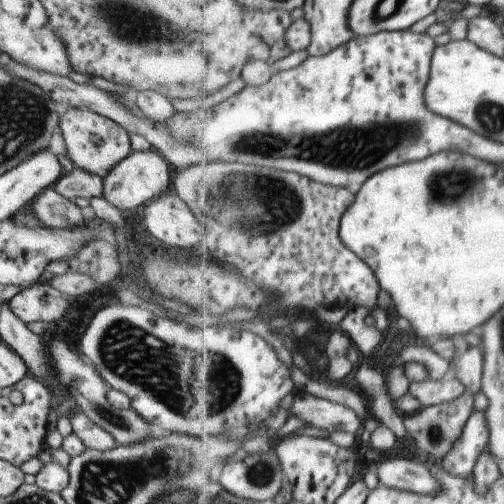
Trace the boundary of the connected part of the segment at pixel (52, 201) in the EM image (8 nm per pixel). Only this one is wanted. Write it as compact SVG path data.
M54 187L45 188L40 194L37 194L36 200L28 206L27 211L30 211L40 224L49 228L76 228L76 226L82 226L88 222L74 200L64 198L58 194L57 190L54 190Z

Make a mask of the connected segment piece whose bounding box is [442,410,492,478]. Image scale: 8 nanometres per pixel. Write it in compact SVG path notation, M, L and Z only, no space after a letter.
M474 410L472 418L464 428L464 436L456 442L454 450L442 462L450 474L475 478L476 466L491 441L491 430L487 410Z

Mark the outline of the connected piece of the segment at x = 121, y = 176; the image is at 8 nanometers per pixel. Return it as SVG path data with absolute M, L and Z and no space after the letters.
M154 148L148 151L132 151L103 178L103 194L112 206L121 211L132 210L171 191L172 180L168 176L170 176L170 166Z

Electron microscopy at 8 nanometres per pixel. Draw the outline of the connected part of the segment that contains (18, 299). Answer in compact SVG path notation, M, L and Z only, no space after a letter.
M35 285L24 289L8 301L10 310L26 324L54 322L66 314L70 302L56 288L46 285Z

